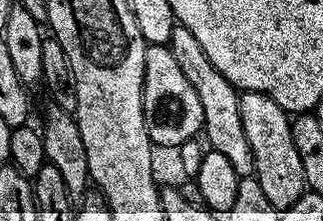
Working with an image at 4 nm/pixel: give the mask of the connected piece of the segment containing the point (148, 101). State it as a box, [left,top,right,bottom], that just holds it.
[143,45,203,147]

